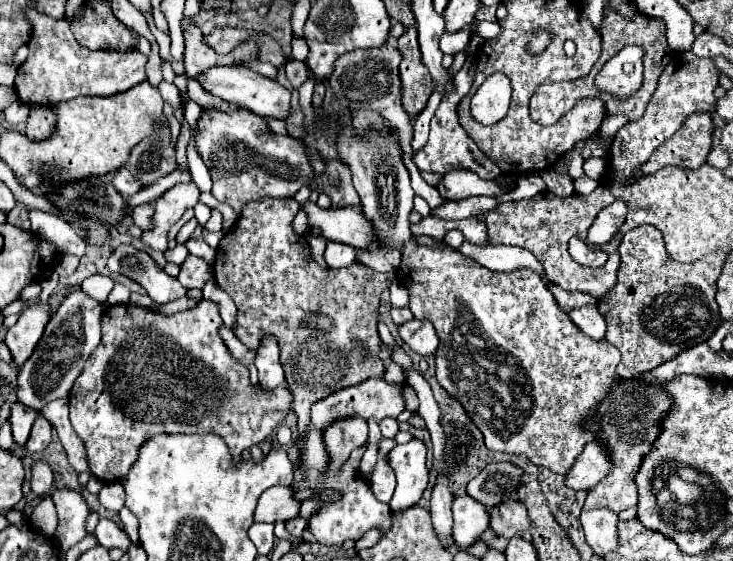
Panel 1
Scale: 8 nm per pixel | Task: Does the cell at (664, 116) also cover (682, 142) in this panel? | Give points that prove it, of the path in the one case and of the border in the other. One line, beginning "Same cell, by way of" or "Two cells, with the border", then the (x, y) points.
Two cells, with the border (655, 151), (657, 147), (661, 146), (661, 143), (664, 143), (669, 137), (676, 134), (685, 122), (685, 119), (689, 118), (689, 115), (696, 114)

